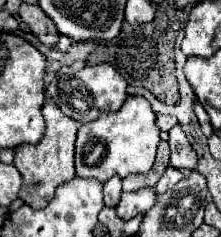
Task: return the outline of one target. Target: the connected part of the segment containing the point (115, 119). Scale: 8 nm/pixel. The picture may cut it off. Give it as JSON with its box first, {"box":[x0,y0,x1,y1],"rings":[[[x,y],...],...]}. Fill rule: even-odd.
{"box":[75,96,159,182],"rings":[[[129,96],[121,110],[113,114],[105,114],[93,122],[81,124],[75,142],[75,168],[81,178],[97,178],[99,182],[107,182],[111,176],[129,176],[129,174],[145,174],[151,170],[155,160],[155,150],[159,144],[159,126],[157,116],[143,96]]]}

